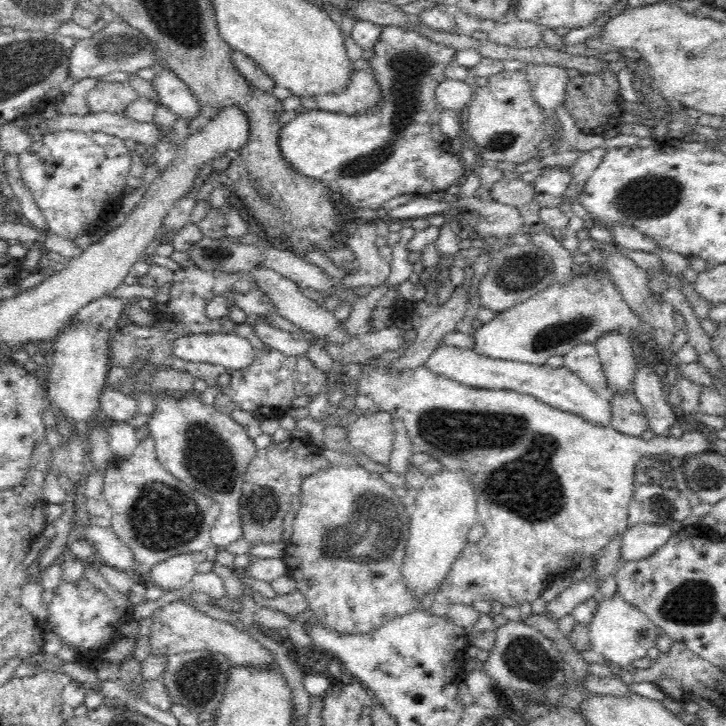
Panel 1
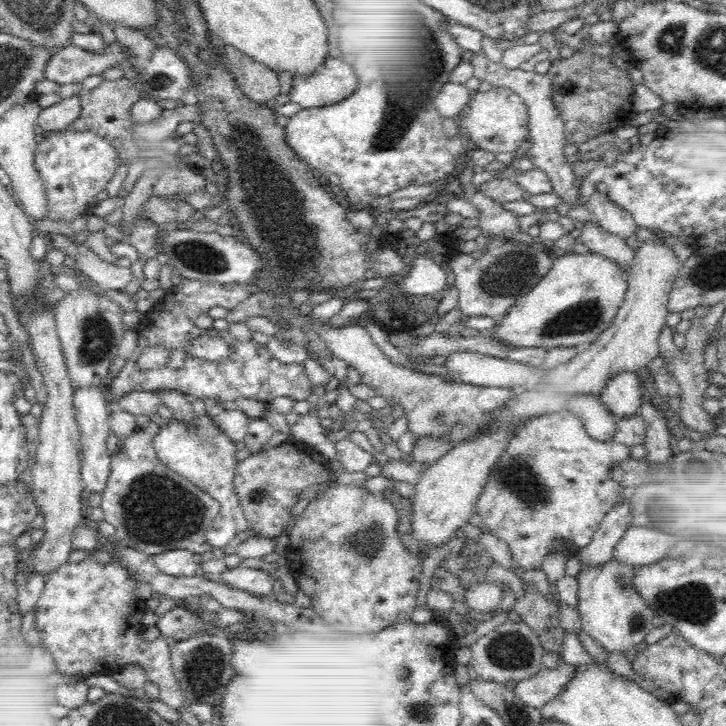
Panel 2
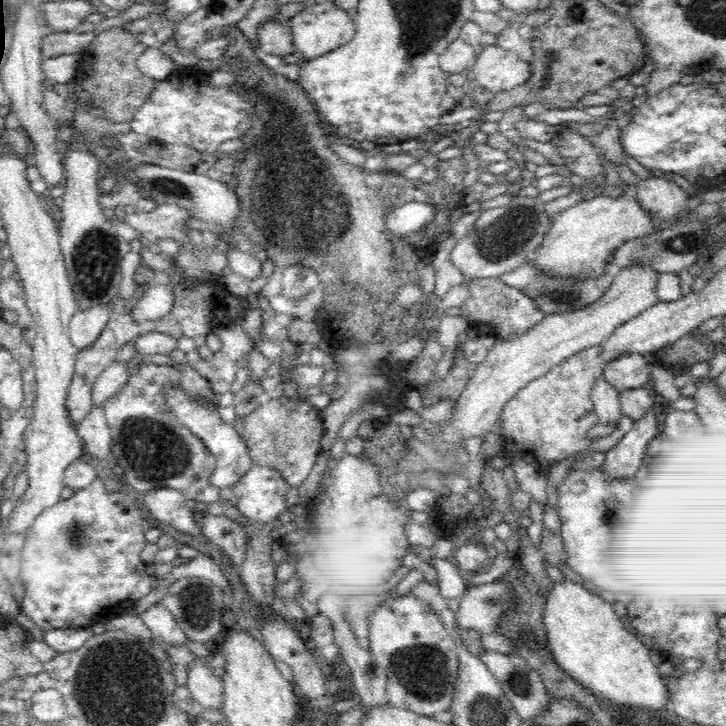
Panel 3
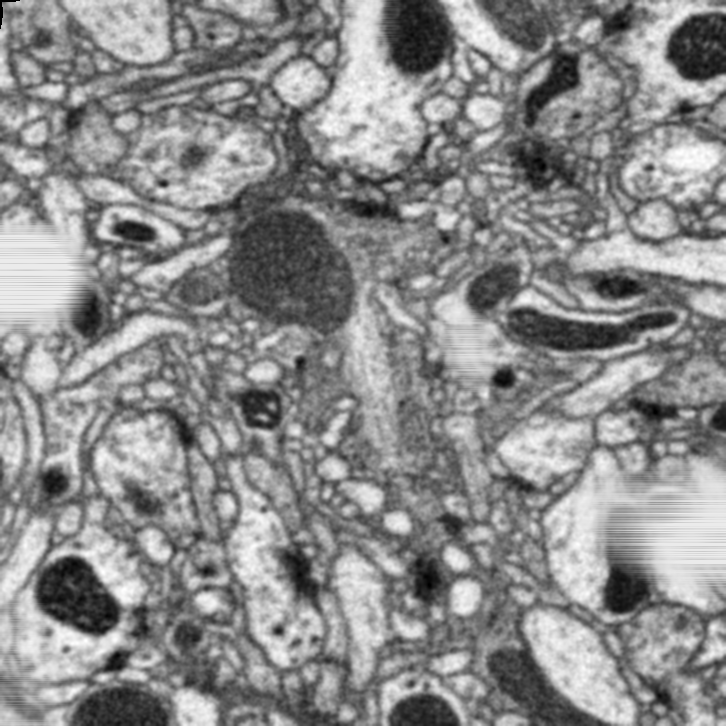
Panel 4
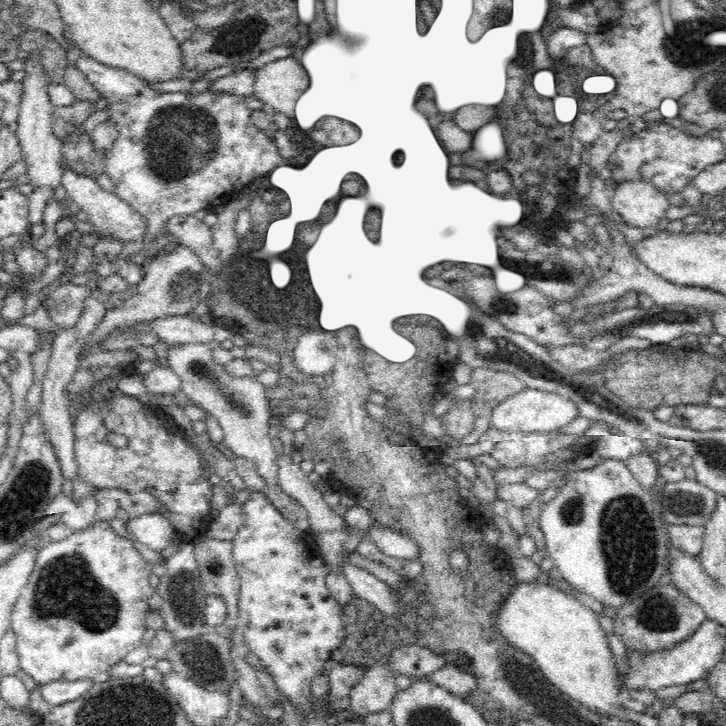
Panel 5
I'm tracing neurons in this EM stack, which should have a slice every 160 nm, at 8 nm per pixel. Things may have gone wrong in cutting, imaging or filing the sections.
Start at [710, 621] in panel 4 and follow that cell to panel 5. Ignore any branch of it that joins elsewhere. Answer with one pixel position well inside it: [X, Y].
[694, 659]

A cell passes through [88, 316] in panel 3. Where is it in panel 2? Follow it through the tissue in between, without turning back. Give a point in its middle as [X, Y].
[92, 409]

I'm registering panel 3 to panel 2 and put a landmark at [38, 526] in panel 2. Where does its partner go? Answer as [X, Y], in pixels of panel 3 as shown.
[39, 469]

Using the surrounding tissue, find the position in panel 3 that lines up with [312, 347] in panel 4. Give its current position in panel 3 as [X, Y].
[317, 297]

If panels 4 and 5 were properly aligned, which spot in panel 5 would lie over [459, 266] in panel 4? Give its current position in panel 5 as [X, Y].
[449, 267]

